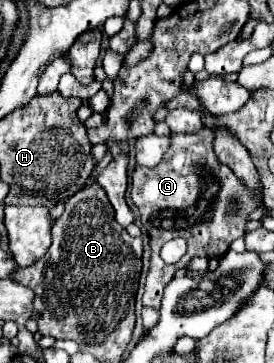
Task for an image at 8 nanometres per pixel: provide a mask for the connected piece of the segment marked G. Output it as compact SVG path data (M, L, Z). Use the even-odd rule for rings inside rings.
M207 128L199 130L197 134L171 134L169 136L169 150L165 152L163 160L155 168L135 168L133 172L133 184L131 184L131 200L139 210L139 218L143 228L149 234L151 244L151 262L143 292L143 304L151 308L159 308L163 288L173 278L175 270L185 266L189 258L193 256L205 256L205 258L219 258L227 252L229 244L237 238L241 238L247 226L245 210L239 212L235 220L225 218L227 200L239 194L245 194L243 182L229 170L229 166L219 164L217 156L213 154L211 138L203 138L203 134L209 134ZM173 238L185 238L187 240L187 254L179 260L183 264L165 264L159 256L161 246L167 240Z

